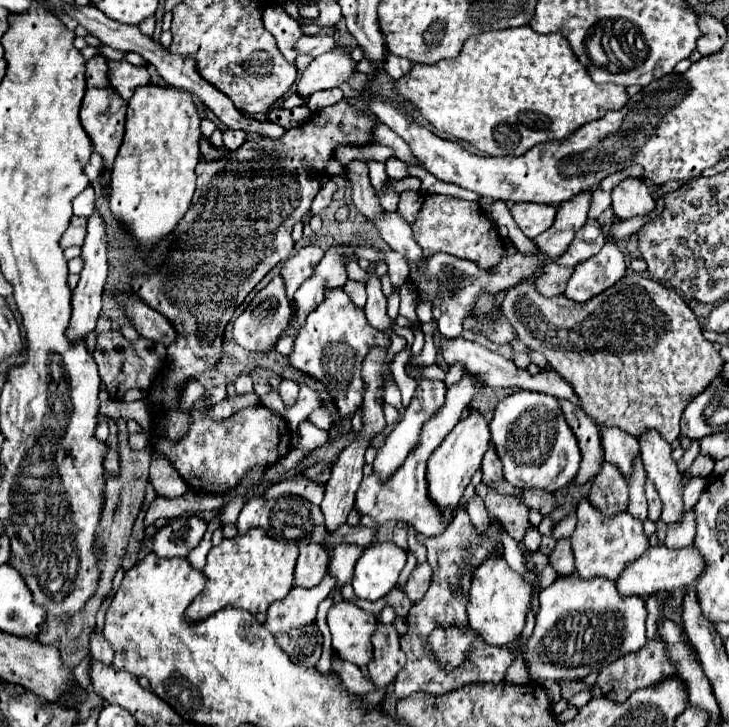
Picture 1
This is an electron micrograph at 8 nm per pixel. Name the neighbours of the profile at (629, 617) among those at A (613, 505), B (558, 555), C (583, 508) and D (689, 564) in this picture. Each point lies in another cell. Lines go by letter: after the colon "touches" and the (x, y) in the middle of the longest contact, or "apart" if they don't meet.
A: apart
B: touches (566, 577)
C: touches (594, 577)
D: touches (628, 595)

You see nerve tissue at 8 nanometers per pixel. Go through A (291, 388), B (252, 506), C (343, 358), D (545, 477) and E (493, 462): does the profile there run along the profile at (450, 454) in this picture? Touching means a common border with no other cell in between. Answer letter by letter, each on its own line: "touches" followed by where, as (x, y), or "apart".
A: apart
B: apart
C: apart
D: touches (489, 433)
E: touches (483, 456)

